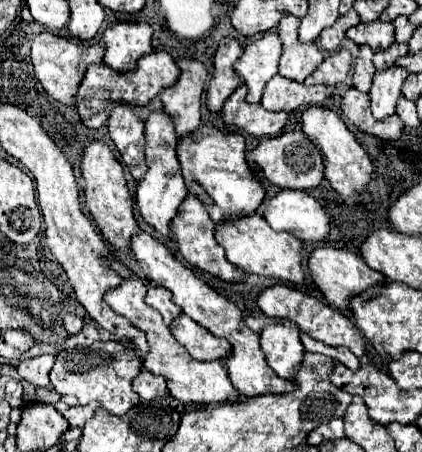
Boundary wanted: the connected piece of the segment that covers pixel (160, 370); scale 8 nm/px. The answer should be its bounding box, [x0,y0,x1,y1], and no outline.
[104,262,240,406]

